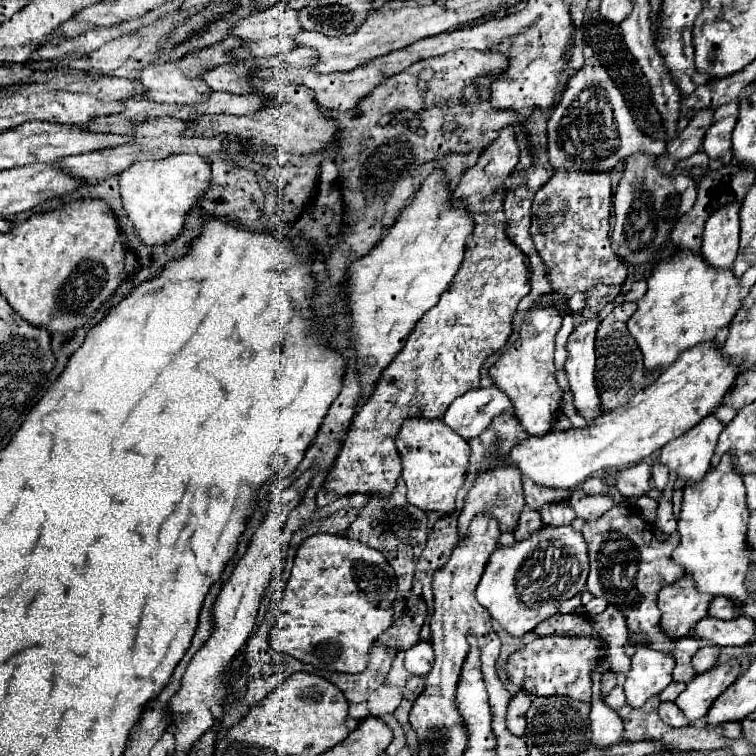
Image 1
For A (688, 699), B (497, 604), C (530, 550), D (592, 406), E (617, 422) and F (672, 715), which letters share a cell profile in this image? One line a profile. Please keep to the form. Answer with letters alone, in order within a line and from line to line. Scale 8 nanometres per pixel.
A
B C
D
E
F

